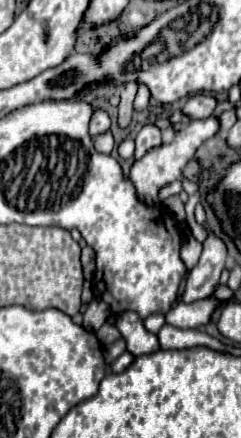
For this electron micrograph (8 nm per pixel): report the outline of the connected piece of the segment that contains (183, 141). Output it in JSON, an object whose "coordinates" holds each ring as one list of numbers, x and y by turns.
{"coordinates":[[210,116,210,118,206,118,206,120,194,120,194,122,190,122,186,128,182,128,182,130,178,132,178,136,176,136,176,140,174,140,172,144,158,146,156,150,150,150,144,158,136,160,136,162,132,164,130,176,132,176,132,182,134,182,136,192,140,194,140,198,144,198,144,202,156,202,156,204,160,204,160,200,158,200,158,190,160,190,162,186,178,180,180,174,182,174,182,168,192,160,196,148,198,148,204,140,212,138,218,130,220,130,220,118,216,118,216,116]]}

